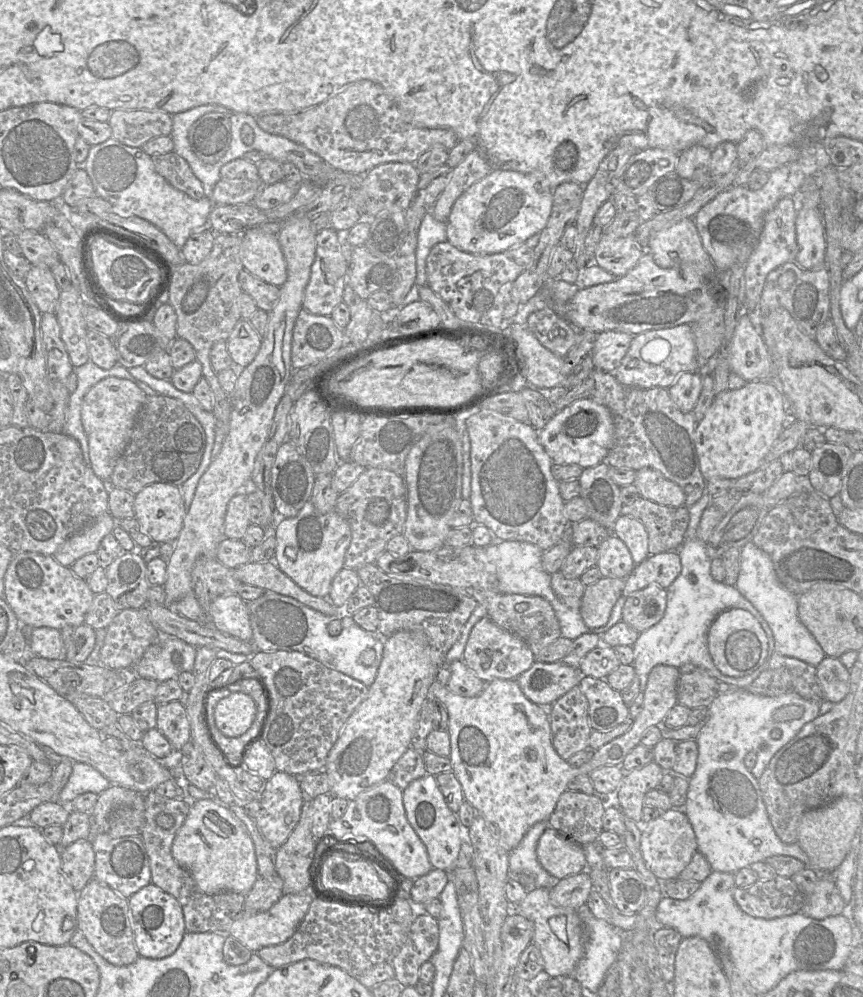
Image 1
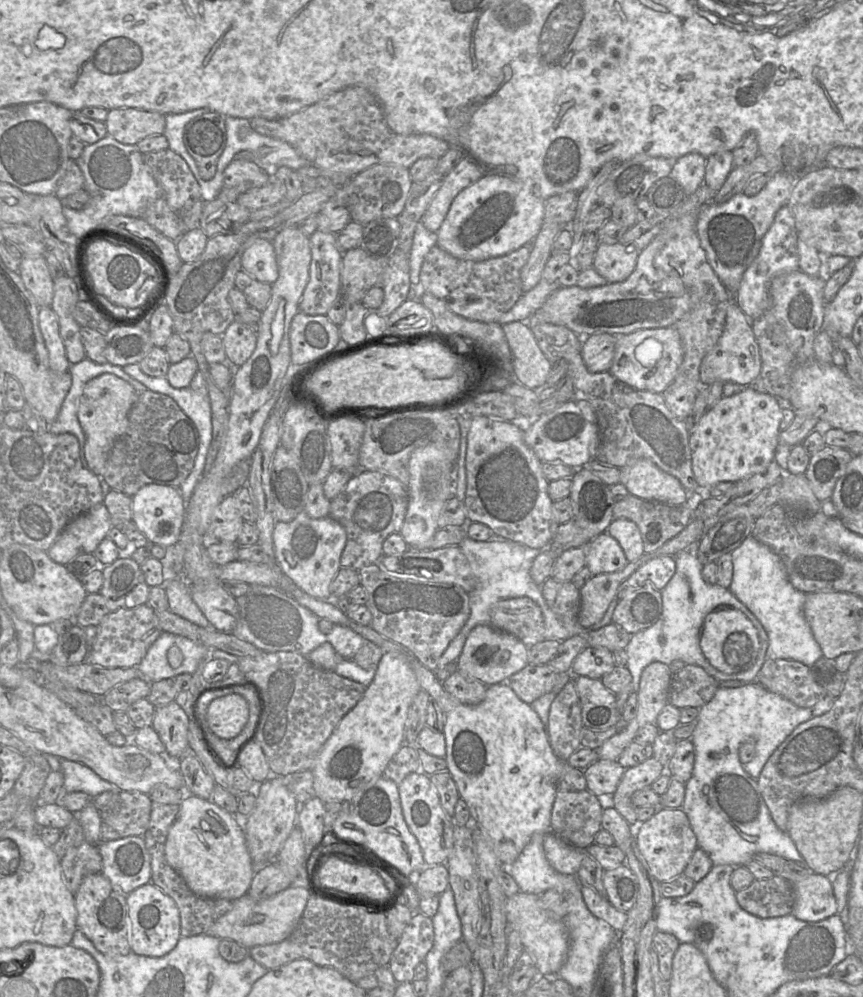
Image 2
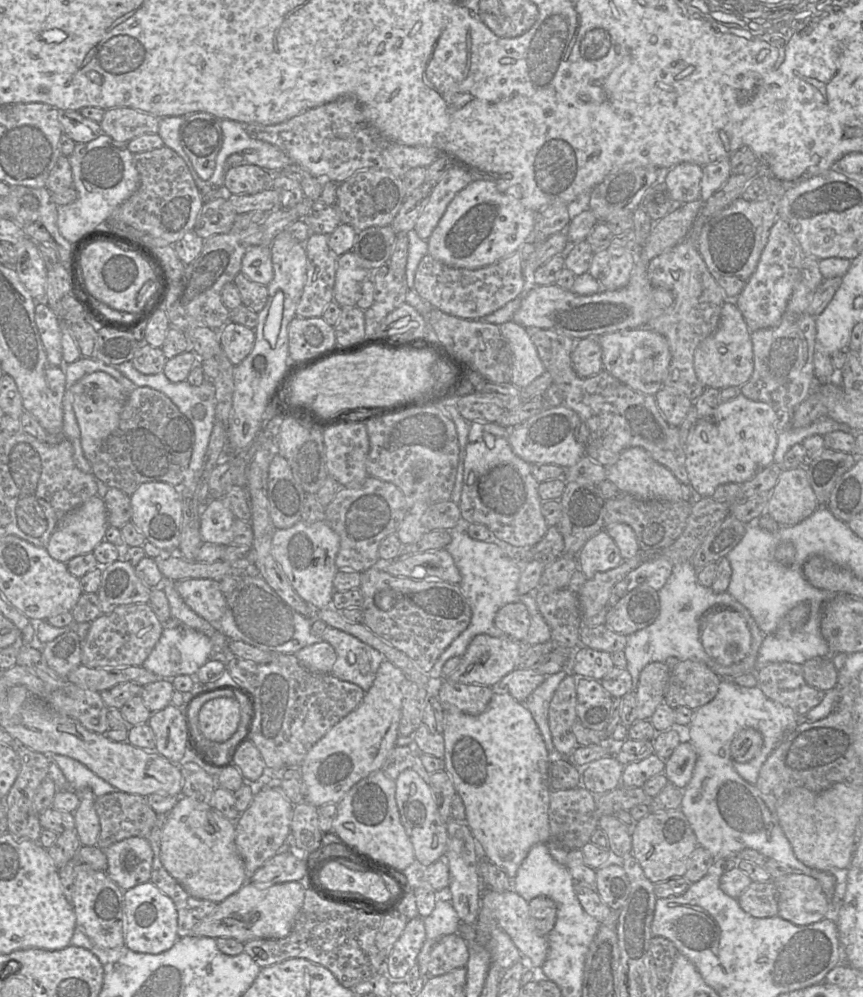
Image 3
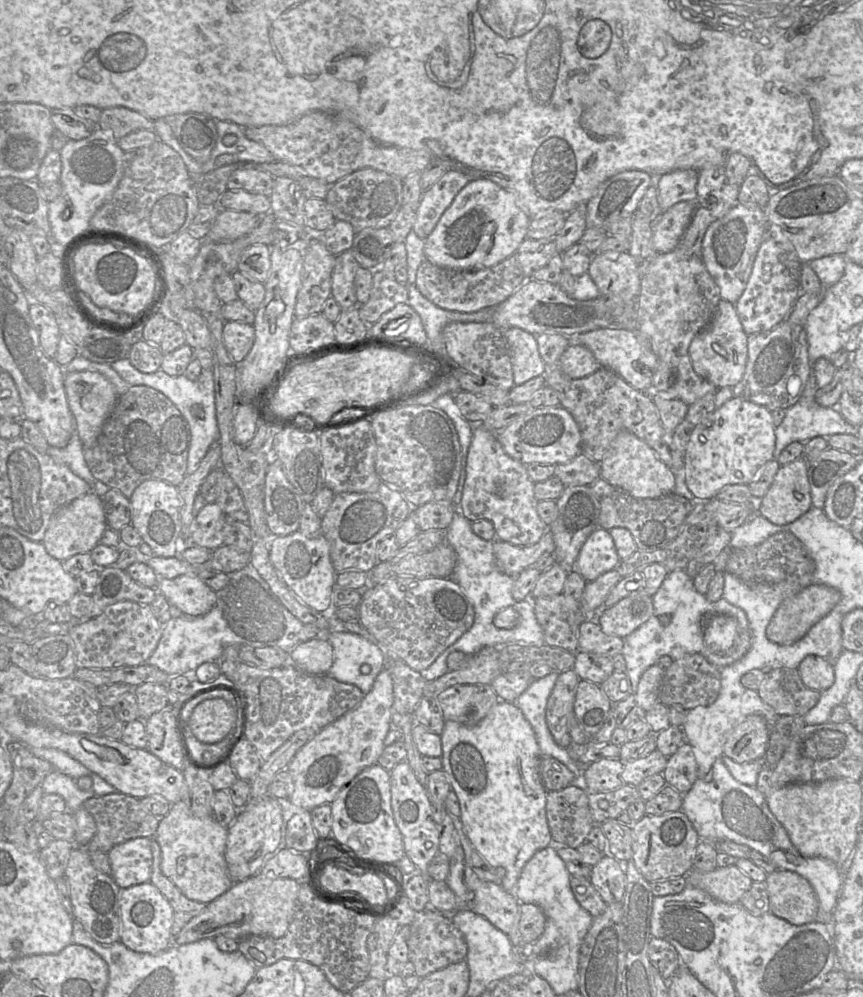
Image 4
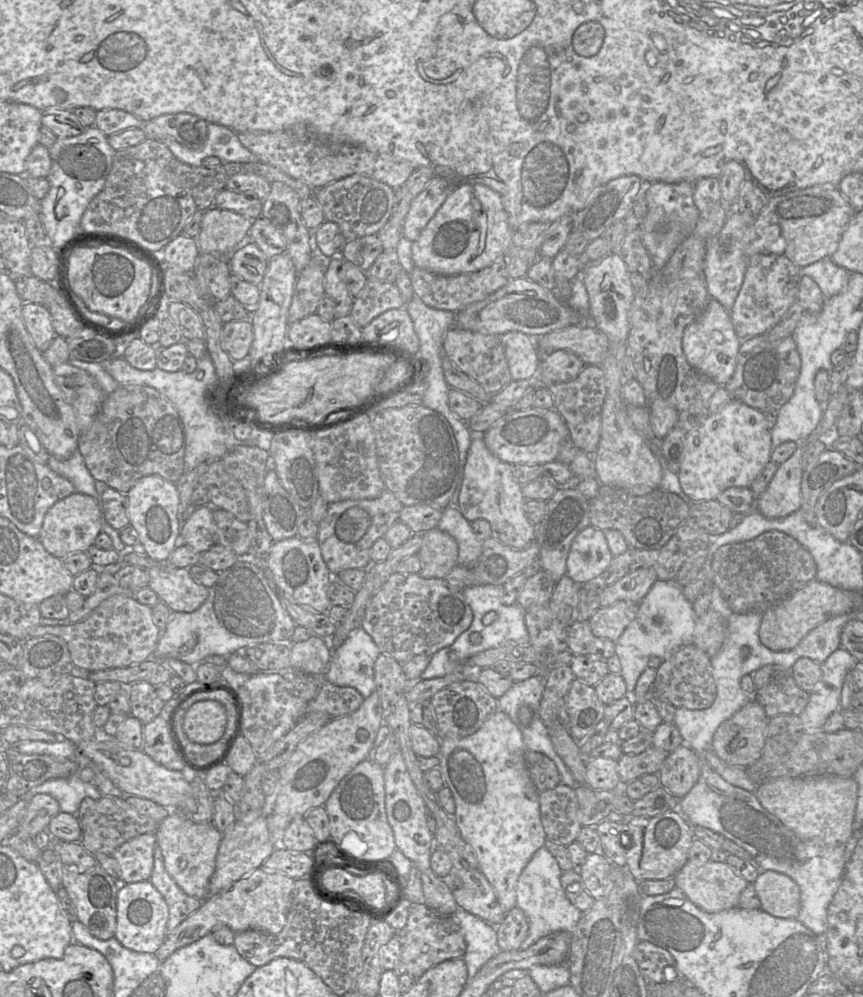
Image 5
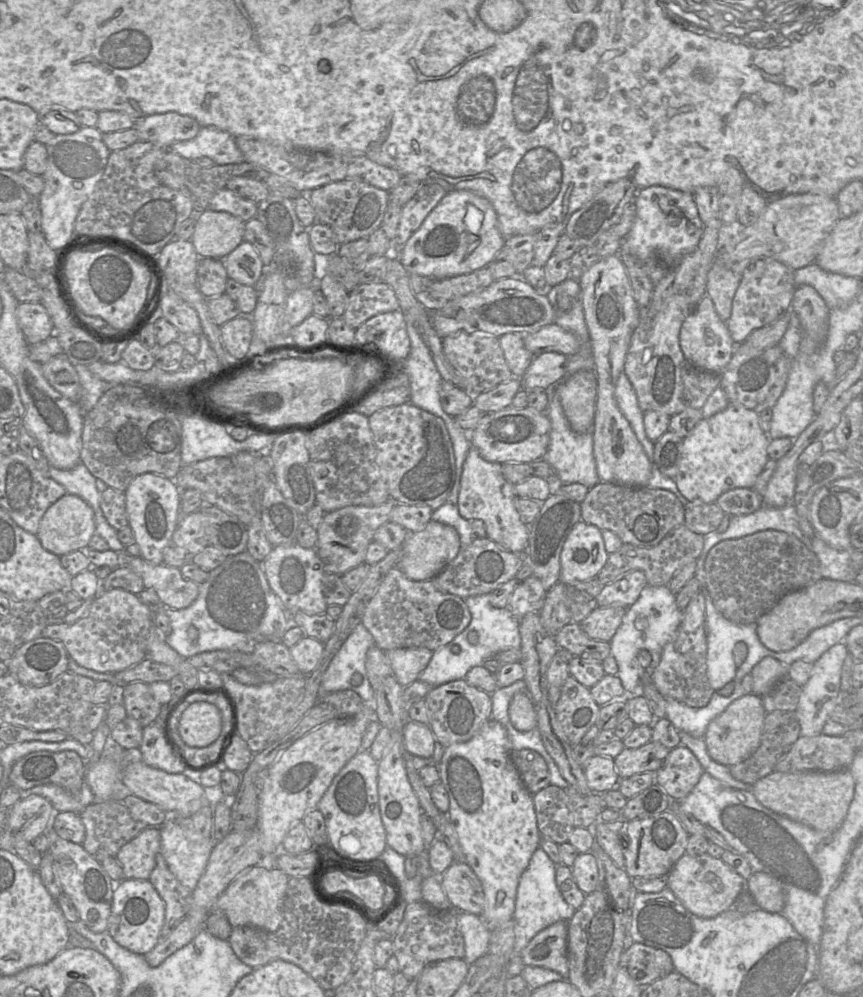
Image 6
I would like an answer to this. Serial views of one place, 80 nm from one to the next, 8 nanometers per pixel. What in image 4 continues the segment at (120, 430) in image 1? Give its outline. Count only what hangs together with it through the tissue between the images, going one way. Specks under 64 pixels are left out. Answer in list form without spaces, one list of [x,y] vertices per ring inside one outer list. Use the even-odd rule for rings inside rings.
[[[80,371],[65,373],[64,388],[67,403],[75,420],[76,430],[83,448],[91,447],[101,434],[103,425],[111,415],[119,395],[111,382],[98,372]]]

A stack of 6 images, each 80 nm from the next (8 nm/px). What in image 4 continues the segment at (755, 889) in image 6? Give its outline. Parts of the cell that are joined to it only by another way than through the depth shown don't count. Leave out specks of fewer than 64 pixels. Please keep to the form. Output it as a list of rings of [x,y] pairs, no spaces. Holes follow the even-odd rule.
[[[775,870],[767,874],[765,883],[769,912],[796,926],[816,921],[819,903],[807,879],[796,872]]]

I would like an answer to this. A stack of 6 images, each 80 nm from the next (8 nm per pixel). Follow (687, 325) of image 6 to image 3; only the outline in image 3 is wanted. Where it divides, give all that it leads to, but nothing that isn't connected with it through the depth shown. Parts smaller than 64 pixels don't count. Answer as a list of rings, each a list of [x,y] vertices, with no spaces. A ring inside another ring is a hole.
[[[727,300],[721,310],[716,331],[695,349],[694,370],[699,381],[707,388],[741,387],[748,382],[754,370],[751,330],[733,300]]]

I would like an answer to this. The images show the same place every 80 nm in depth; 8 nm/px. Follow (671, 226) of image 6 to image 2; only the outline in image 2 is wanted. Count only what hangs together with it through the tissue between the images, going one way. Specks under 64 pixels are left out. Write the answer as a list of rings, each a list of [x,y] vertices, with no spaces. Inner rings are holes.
[[[688,153],[673,161],[670,177],[676,180],[688,195],[704,184],[707,158],[699,153]]]

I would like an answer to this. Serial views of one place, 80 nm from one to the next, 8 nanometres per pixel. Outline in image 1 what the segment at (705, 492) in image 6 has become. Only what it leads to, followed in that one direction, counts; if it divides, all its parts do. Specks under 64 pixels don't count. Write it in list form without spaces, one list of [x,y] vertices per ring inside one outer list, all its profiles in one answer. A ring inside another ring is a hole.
[[[751,381],[740,389],[717,394],[695,428],[696,450],[705,481],[736,480],[760,469],[783,430],[784,417],[784,395],[769,382]]]

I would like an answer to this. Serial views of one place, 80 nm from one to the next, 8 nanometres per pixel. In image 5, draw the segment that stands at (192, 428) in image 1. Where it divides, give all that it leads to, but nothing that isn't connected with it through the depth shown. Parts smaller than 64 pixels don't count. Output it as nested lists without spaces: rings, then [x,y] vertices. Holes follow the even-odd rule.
[[[120,385],[114,392],[106,396],[104,402],[102,403],[100,411],[92,421],[91,425],[87,430],[82,431],[78,438],[78,450],[80,451],[85,461],[85,465],[92,477],[97,481],[104,482],[110,488],[113,488],[124,495],[128,493],[130,488],[138,479],[148,475],[159,475],[172,483],[176,483],[185,472],[185,449],[186,432],[178,412],[166,397],[161,395],[154,388],[145,385]]]

